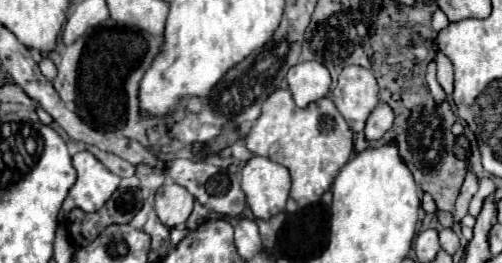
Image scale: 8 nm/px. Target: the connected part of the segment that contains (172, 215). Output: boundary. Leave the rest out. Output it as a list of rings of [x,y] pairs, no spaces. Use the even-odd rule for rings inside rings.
[[[167,182],[157,190],[153,206],[155,206],[161,222],[171,228],[171,226],[187,222],[187,218],[193,210],[193,202],[195,202],[195,198],[183,186]]]

